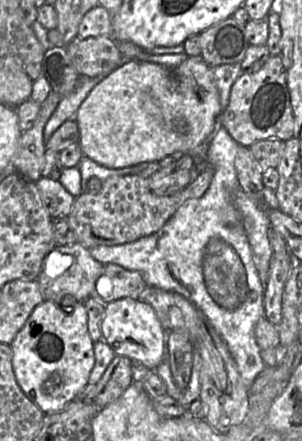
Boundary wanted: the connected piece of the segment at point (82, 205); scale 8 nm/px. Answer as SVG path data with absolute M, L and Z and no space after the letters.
M204 167L185 188L170 196L155 195L150 188L149 178L133 174L109 177L102 182L100 192L82 192L74 199L73 208L67 217L69 229L74 231L77 243L88 250L100 245L134 242L160 230L185 201L201 197L212 177L213 168Z

